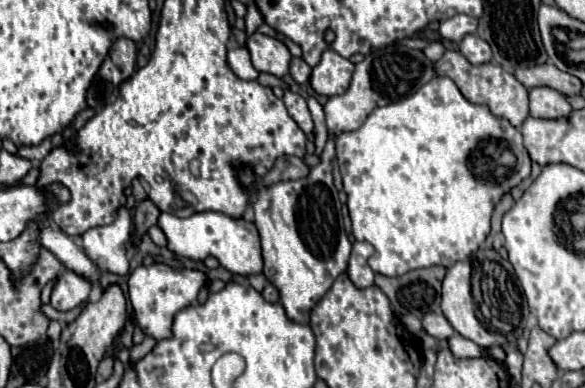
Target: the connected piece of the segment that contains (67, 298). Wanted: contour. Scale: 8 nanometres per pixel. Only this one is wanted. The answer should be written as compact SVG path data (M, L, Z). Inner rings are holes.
M63 270L57 278L57 284L51 294L51 306L55 310L69 312L69 310L77 308L79 304L87 302L89 292L91 292L91 284L83 276L75 274L71 270Z

